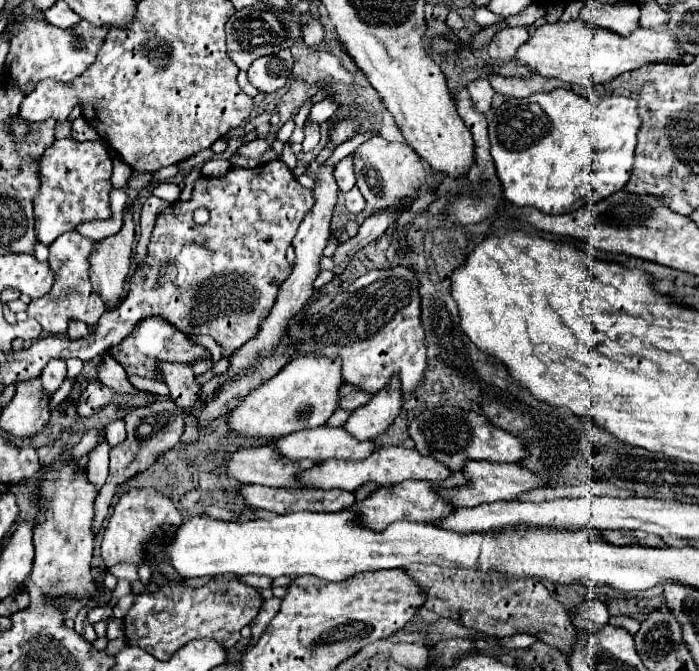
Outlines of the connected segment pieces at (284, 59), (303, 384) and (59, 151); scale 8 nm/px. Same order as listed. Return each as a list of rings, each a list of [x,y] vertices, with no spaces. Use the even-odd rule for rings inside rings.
[[[281,50],[275,56],[261,56],[251,64],[247,70],[249,82],[263,94],[277,92],[285,86],[285,82],[291,76],[293,58],[289,50]]]
[[[319,354],[295,356],[277,376],[253,390],[243,402],[229,412],[227,422],[233,432],[255,438],[283,438],[291,432],[323,426],[339,408],[339,388],[343,384],[339,358]]]
[[[55,140],[41,156],[41,188],[33,202],[37,240],[49,246],[57,236],[75,230],[81,222],[111,218],[111,170],[113,162],[103,140]]]

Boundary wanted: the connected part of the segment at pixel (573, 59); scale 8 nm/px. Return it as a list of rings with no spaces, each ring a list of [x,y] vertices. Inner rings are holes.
[[[579,18],[573,22],[555,22],[539,26],[531,34],[531,42],[519,48],[517,58],[521,64],[529,66],[545,78],[557,78],[561,82],[593,88],[597,84],[607,84],[625,72],[639,70],[641,66],[651,62],[681,62],[683,54],[679,44],[667,30],[637,26],[631,34],[619,36],[617,32],[599,28]]]

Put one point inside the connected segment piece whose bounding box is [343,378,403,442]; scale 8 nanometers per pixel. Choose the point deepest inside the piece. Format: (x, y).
(365, 423)

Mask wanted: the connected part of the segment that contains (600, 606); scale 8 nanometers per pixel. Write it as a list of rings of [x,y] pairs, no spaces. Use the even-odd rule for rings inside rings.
[[[597,598],[591,600],[589,604],[585,604],[573,618],[573,624],[579,630],[601,630],[603,626],[607,626],[607,622],[609,622],[607,606],[605,606],[605,602],[597,600]]]

